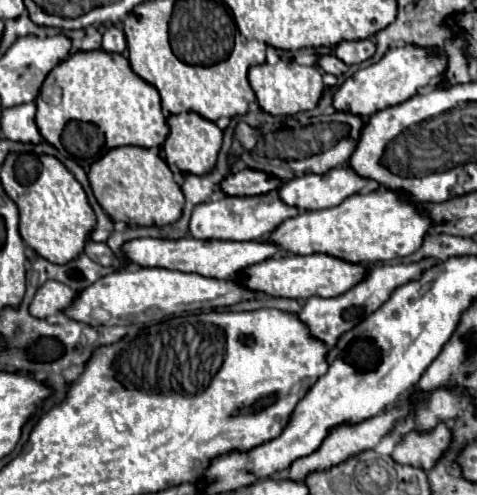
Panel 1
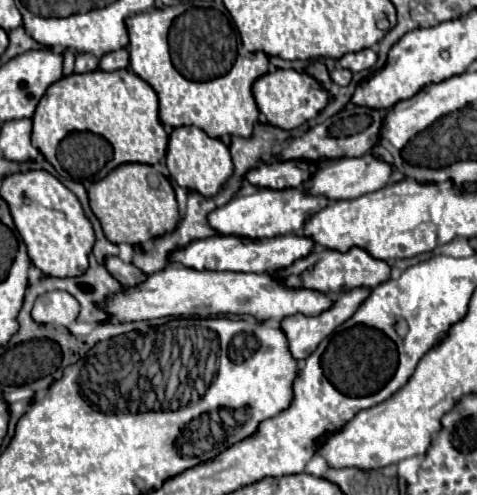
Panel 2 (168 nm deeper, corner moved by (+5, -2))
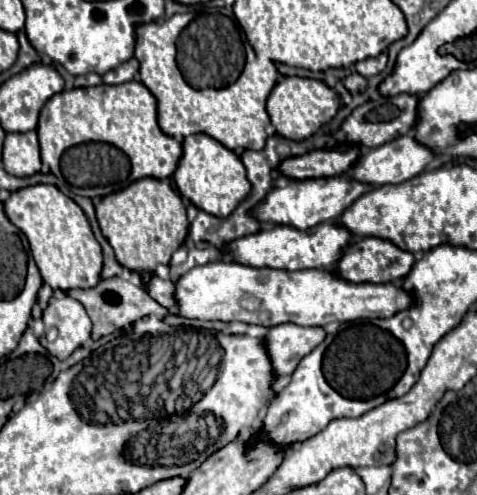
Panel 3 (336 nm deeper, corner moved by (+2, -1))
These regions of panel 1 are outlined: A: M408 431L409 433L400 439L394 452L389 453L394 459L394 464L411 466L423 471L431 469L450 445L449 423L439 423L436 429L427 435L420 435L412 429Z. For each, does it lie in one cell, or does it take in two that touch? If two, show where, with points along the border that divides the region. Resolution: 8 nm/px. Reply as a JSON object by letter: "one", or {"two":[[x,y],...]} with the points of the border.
{"A":"one"}

